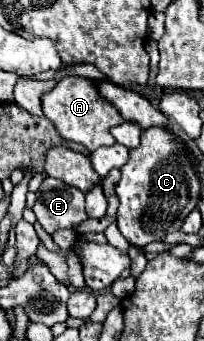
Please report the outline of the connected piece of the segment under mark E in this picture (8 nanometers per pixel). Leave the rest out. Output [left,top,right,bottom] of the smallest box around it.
[36,177,88,235]

